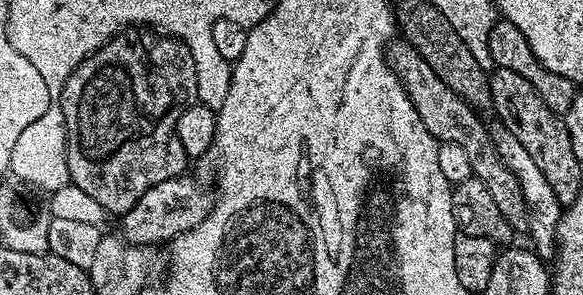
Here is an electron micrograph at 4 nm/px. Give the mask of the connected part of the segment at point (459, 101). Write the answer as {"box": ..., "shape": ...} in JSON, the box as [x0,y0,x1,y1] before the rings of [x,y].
{"box":[387,41,528,233],"shape":[[[405,41],[398,42],[389,46],[387,62],[413,101],[421,123],[439,144],[455,143],[464,149],[464,153],[468,153],[473,178],[488,185],[488,193],[492,193],[492,201],[496,201],[500,213],[504,213],[504,221],[512,225],[515,233],[528,232],[528,217],[524,193],[520,193],[520,181],[516,181],[512,169],[508,169],[508,165],[504,165],[504,161],[496,153],[496,145],[492,141],[487,124],[484,125],[478,119],[479,114],[475,108],[470,107],[458,94],[444,85],[444,81],[437,77],[435,70],[420,56],[416,48]]]}

